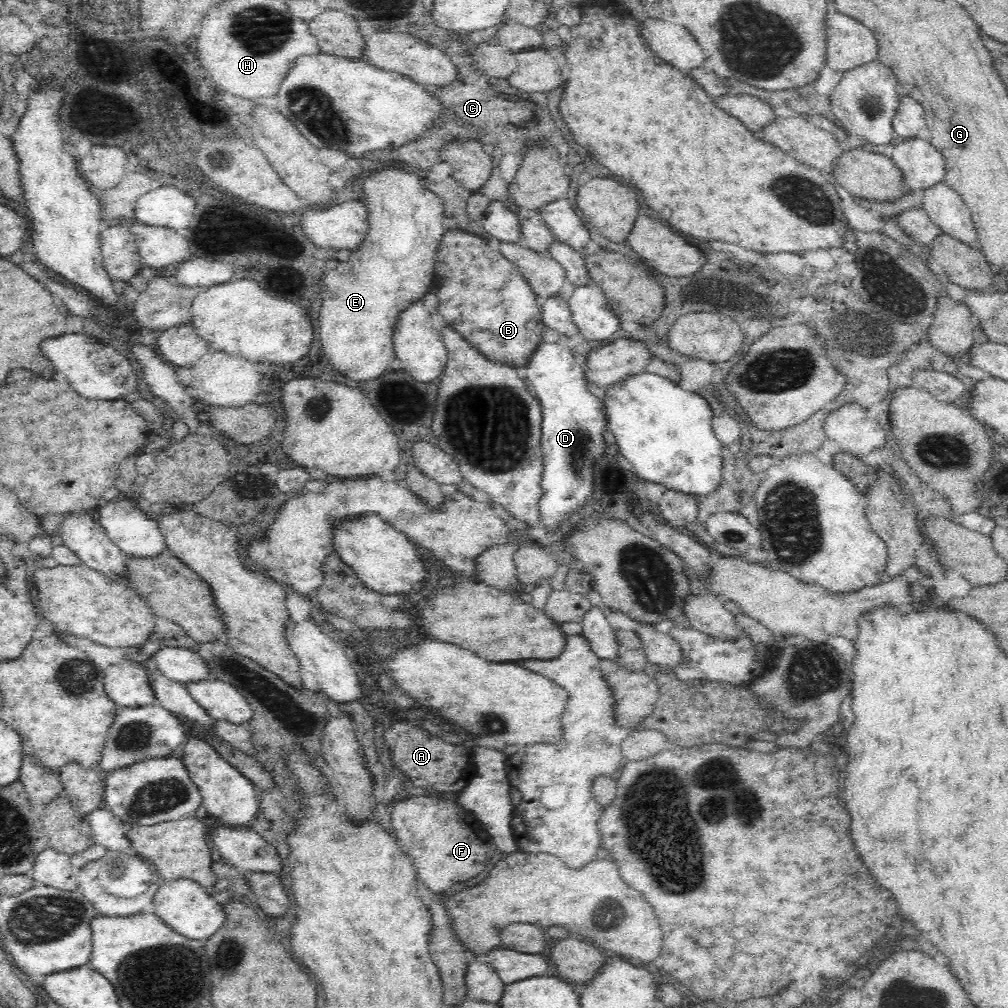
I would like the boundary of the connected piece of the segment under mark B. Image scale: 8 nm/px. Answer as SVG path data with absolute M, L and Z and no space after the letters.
M466 225L447 230L440 241L435 258L433 291L438 298L438 312L445 324L456 329L470 344L488 359L513 367L527 363L529 356L542 341L543 318L541 307L536 304L535 292L521 275L518 265L510 262L502 253L490 248L478 234L467 231Z

